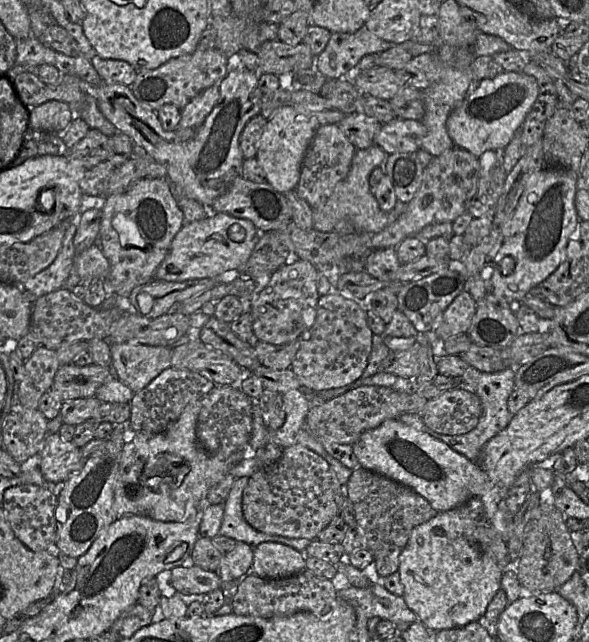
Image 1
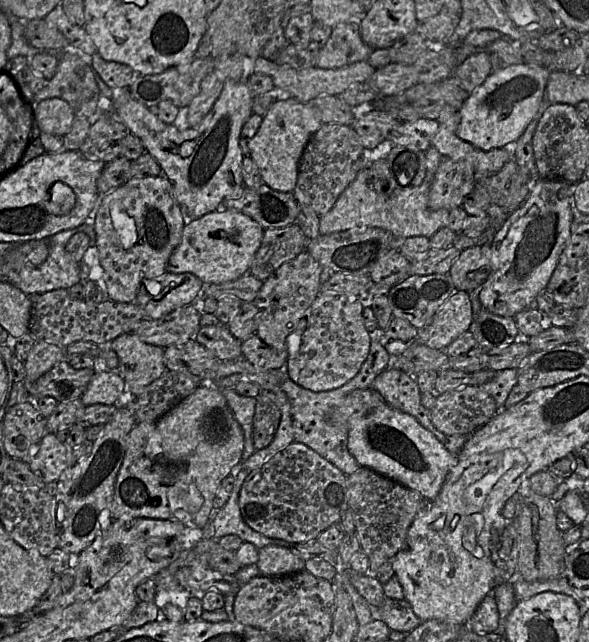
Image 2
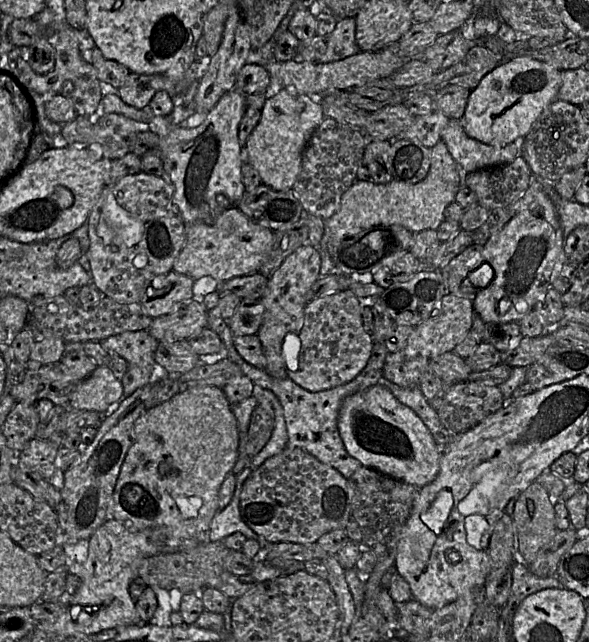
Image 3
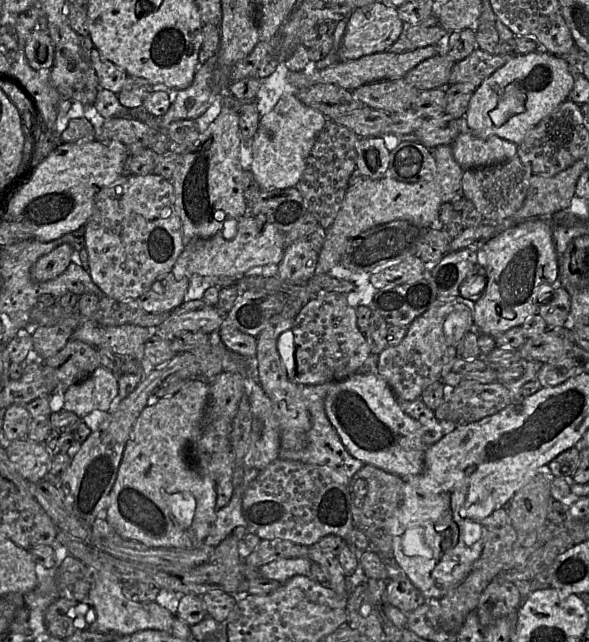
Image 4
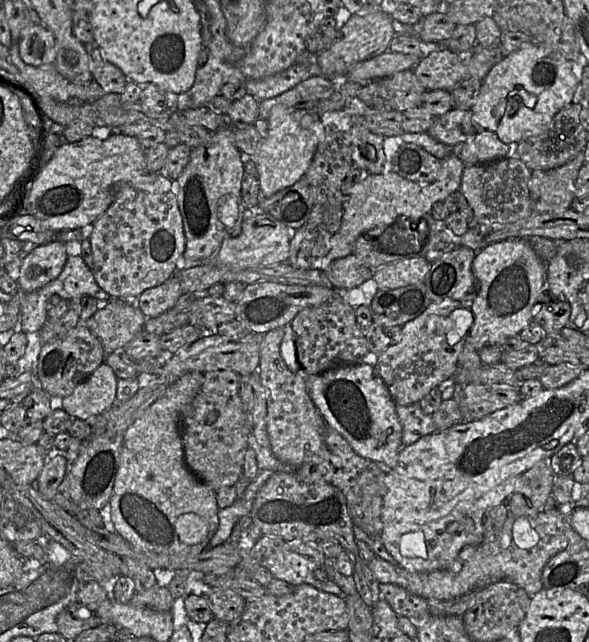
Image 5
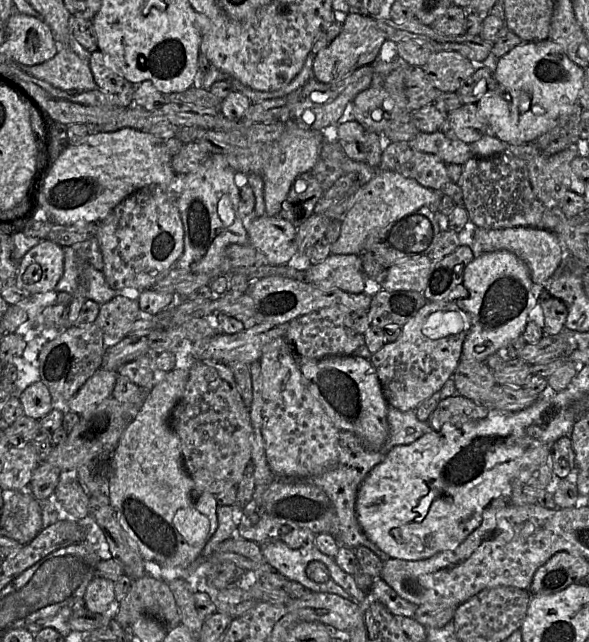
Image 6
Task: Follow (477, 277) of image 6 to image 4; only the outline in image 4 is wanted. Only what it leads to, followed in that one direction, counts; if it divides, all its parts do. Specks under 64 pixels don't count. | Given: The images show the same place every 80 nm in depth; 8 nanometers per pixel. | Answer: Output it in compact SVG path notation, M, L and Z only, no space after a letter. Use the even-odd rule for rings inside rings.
M550 218L520 222L488 241L478 254L478 264L486 277L482 293L471 296L474 302L473 323L477 332L495 337L514 326L521 326L537 313L543 291L558 282L558 256L553 241Z

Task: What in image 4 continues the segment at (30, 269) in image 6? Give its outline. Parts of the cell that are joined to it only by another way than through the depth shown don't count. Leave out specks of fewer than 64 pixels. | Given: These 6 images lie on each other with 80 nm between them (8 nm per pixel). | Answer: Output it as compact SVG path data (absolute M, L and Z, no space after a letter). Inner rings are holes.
M63 243L51 252L41 256L31 269L31 278L36 282L45 282L62 274L72 261L74 248Z

